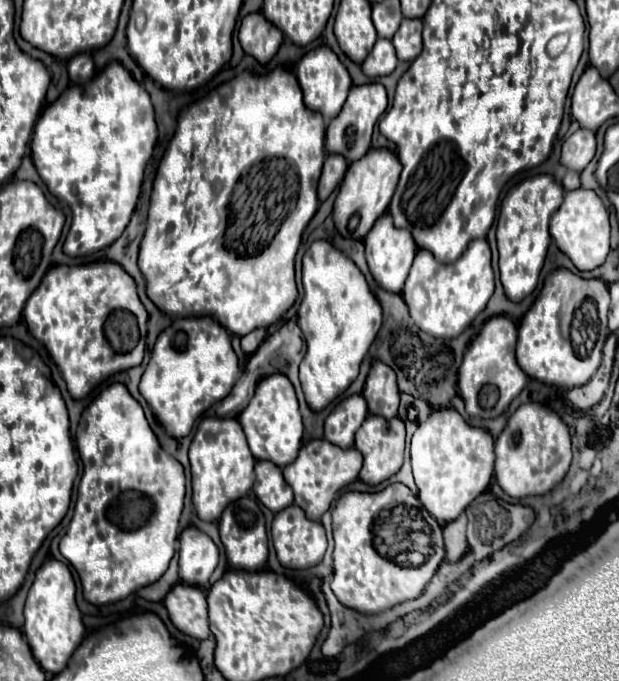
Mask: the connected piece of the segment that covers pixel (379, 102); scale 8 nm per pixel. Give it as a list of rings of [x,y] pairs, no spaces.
[[[372,82],[372,84],[362,84],[362,86],[352,86],[348,100],[342,108],[342,112],[328,124],[326,130],[326,152],[342,154],[348,162],[354,162],[362,158],[370,150],[370,138],[376,120],[388,106],[388,96],[382,84]]]

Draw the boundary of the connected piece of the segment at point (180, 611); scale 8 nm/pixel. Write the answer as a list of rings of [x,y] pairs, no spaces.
[[[178,582],[164,598],[164,606],[170,614],[172,624],[198,640],[210,636],[208,614],[206,614],[206,594],[198,586]]]

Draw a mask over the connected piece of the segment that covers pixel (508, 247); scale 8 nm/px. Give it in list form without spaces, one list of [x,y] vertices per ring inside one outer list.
[[[538,174],[512,186],[502,200],[498,228],[496,228],[496,242],[500,252],[498,266],[500,266],[500,276],[506,296],[514,302],[520,302],[528,294],[532,294],[532,290],[538,284],[538,276],[550,244],[548,220],[552,212],[562,204],[562,196],[564,196],[562,184],[558,184],[548,174]]]

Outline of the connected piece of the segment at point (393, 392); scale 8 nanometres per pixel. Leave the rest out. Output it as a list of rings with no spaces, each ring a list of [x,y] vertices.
[[[376,360],[368,372],[362,396],[368,402],[370,414],[394,418],[398,412],[398,402],[400,402],[394,370],[388,364]]]

